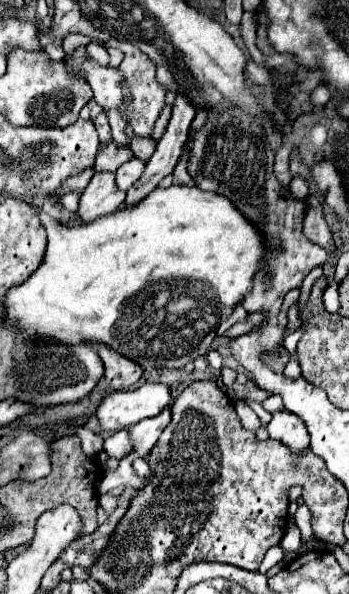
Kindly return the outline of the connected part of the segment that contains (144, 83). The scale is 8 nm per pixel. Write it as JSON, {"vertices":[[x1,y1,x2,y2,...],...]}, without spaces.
{"vertices":[[110,39,110,41,106,41,104,47,118,47,118,49,124,53,124,61,120,63,118,71,122,71,124,81,128,83,130,101,124,103,124,105,120,107,122,117,130,123,134,135,150,137,155,121,157,121,160,111,162,111,165,105,166,95,166,89,164,89,162,85,158,85,158,81,156,81,156,67,154,67,154,61,148,59,142,51,138,51,138,47,134,47,132,43,126,43,126,41,120,41,120,39]]}

